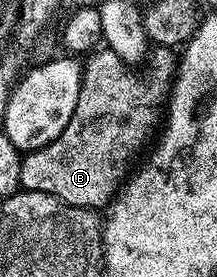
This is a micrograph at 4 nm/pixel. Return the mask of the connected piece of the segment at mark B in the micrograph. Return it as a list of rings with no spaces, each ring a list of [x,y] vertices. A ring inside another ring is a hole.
[[[156,46],[149,59],[151,72],[147,83],[138,79],[131,72],[134,70],[112,51],[96,49],[86,59],[82,64],[77,109],[73,109],[69,125],[49,145],[23,155],[19,186],[25,191],[55,195],[78,207],[99,209],[103,202],[114,200],[124,186],[129,175],[127,163],[138,157],[147,142],[152,142],[161,123],[160,112],[158,115],[155,107],[162,108],[168,98],[177,74],[177,55],[172,48]]]

